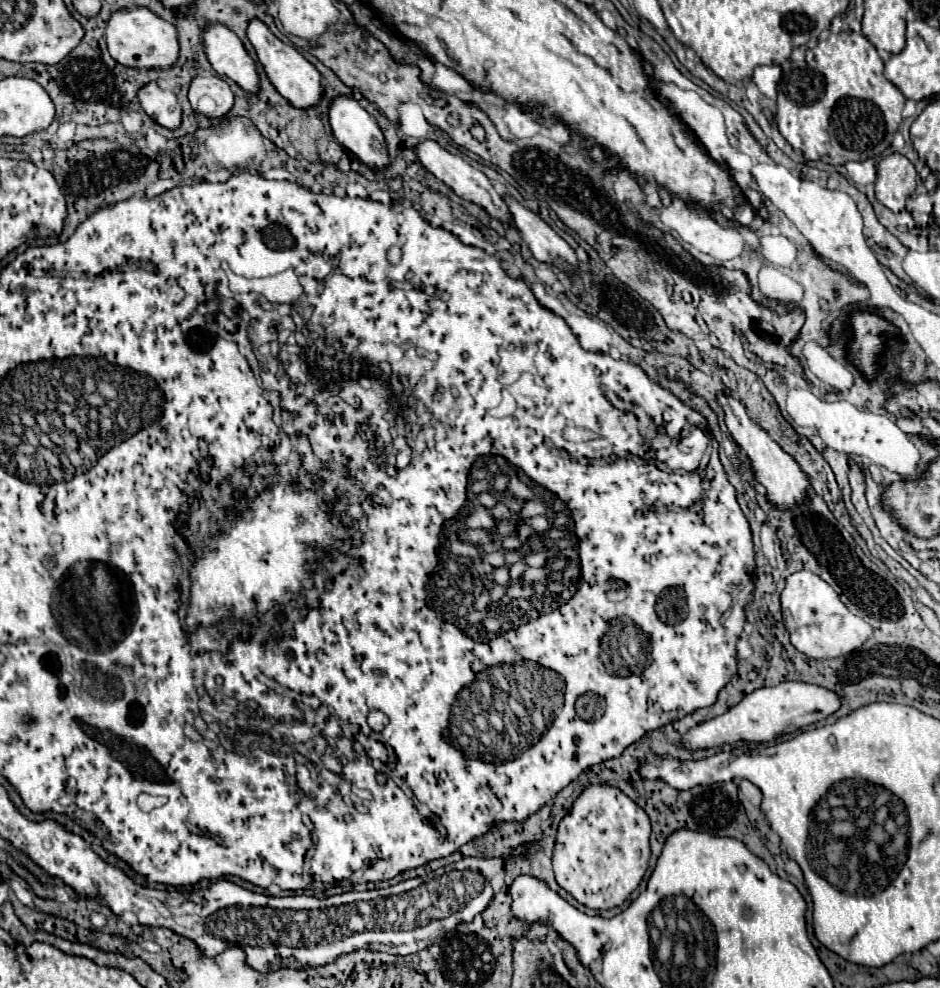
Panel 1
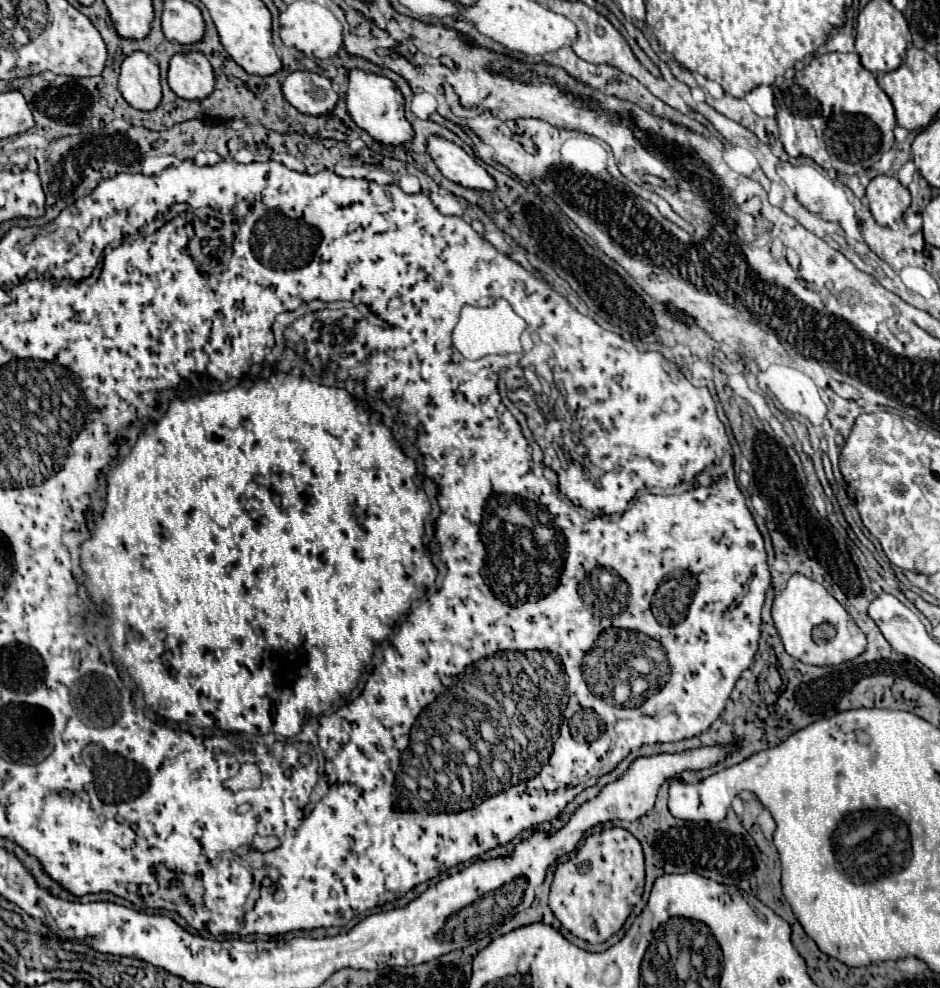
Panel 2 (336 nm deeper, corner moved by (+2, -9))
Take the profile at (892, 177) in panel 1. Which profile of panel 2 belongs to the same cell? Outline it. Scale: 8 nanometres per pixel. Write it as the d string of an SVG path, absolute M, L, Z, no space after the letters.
M877 175L867 185L867 201L879 225L893 225L911 203L911 193L893 175Z

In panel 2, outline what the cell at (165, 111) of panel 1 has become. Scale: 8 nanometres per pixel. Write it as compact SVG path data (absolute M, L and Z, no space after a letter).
M135 51L125 57L121 65L119 91L123 99L139 109L153 111L161 103L161 83L159 83L159 67L145 53Z

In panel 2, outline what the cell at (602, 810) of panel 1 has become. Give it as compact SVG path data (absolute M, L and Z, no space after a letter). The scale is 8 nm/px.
M609 827L589 835L575 857L559 863L553 875L549 907L565 929L579 939L601 943L617 933L633 905L641 901L645 885L645 857L641 843L621 827Z

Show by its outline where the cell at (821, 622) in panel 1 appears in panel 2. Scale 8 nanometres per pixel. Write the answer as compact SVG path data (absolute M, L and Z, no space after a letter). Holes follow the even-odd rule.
M799 573L791 575L785 591L779 597L775 597L773 621L779 631L781 641L785 645L785 651L809 665L839 665L843 661L851 661L851 659L859 657L867 645L863 631L849 617L849 613L843 609L843 605L833 595L829 595L829 591L823 585L807 579L805 575L799 575ZM819 625L831 625L837 631L835 637L823 645L813 641L813 629Z

